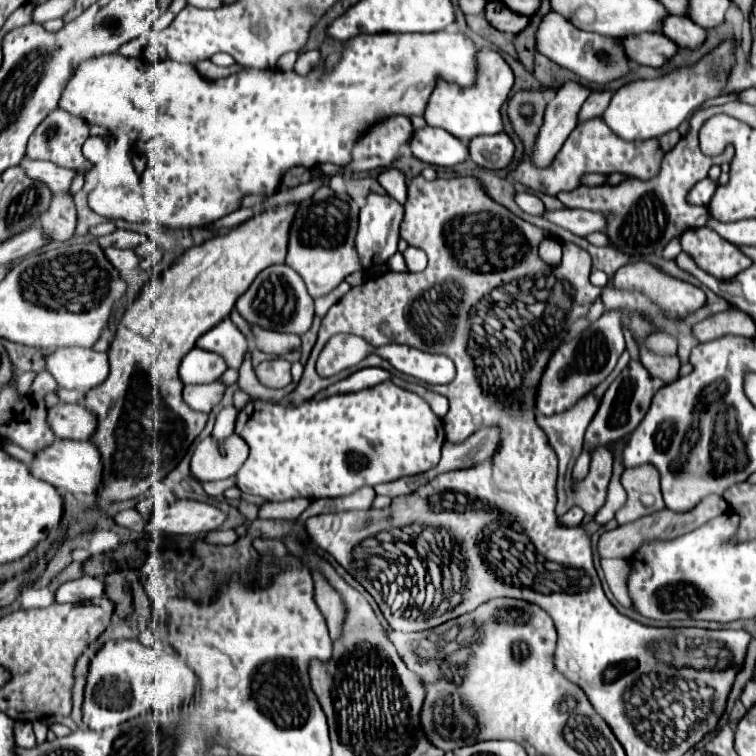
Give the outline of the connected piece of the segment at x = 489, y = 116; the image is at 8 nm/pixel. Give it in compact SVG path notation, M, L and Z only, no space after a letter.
M480 48L476 58L478 58L476 82L472 86L462 88L462 86L452 84L452 82L438 80L436 90L430 94L426 110L424 110L424 120L428 126L442 128L442 130L450 132L452 136L460 138L462 142L470 142L470 138L476 138L480 134L502 132L500 108L508 100L512 84L514 84L514 74L498 52Z

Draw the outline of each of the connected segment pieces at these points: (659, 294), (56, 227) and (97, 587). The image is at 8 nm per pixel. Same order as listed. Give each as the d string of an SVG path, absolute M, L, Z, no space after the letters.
M634 262L634 264L626 264L622 266L614 276L612 282L616 288L622 290L640 290L644 294L648 294L656 304L660 304L670 316L686 316L692 310L700 308L706 302L704 292L698 286L692 286L684 280L676 280L670 274L666 274L664 270L660 270L658 266L650 264L650 262Z
M70 192L52 194L50 208L40 212L38 226L52 242L66 242L74 238L76 230L76 206Z
M82 576L78 580L64 582L56 594L54 602L86 602L90 598L98 598L104 594L104 582L100 578Z

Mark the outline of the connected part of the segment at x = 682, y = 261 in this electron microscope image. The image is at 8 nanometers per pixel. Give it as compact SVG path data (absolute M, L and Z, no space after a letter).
M686 252L678 254L678 256L676 256L676 262L678 262L678 266L680 266L680 268L688 270L690 274L694 274L694 276L700 280L700 268L698 268L698 266L696 266L696 262L690 258L690 254L686 254Z

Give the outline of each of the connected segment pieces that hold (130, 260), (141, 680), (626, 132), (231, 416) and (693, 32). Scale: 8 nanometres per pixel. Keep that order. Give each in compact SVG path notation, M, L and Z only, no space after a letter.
M108 248L104 250L106 258L110 260L110 264L118 270L118 272L126 272L126 270L134 270L138 266L138 256L134 254L134 250L116 250L116 248Z
M108 640L94 654L88 666L82 720L90 730L116 726L120 722L136 718L138 714L144 714L148 708L152 708L152 702L162 692L166 708L188 702L196 692L196 676L178 658L176 652L148 648L142 646L138 640Z
M724 40L714 50L710 50L704 58L700 58L694 66L676 68L660 78L636 80L622 86L614 94L602 118L612 128L612 132L616 132L624 140L660 138L662 134L676 130L706 100L720 96L728 84L728 74L734 64L736 64L734 42Z
M234 406L224 408L224 410L218 414L216 426L214 426L214 430L212 430L212 436L214 436L218 442L220 442L220 440L226 440L228 436L232 436L236 416L238 416L238 410L236 410Z
M668 14L660 26L662 34L674 40L678 46L684 48L696 48L706 38L706 30L696 26L688 16L674 16Z

